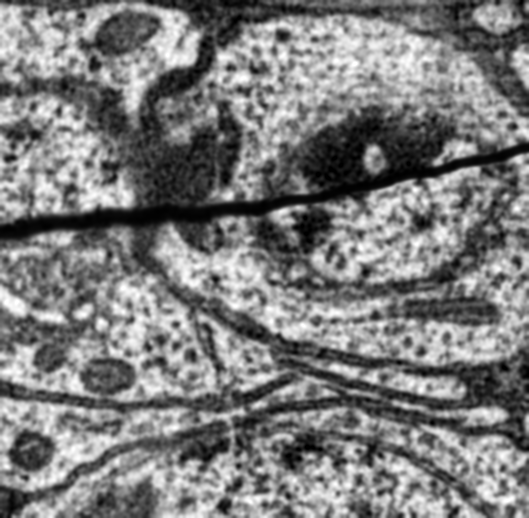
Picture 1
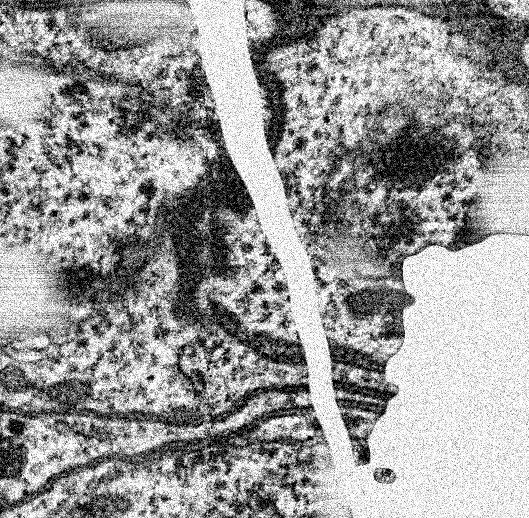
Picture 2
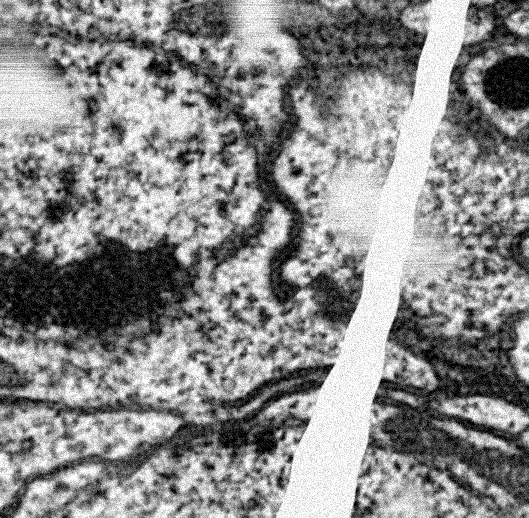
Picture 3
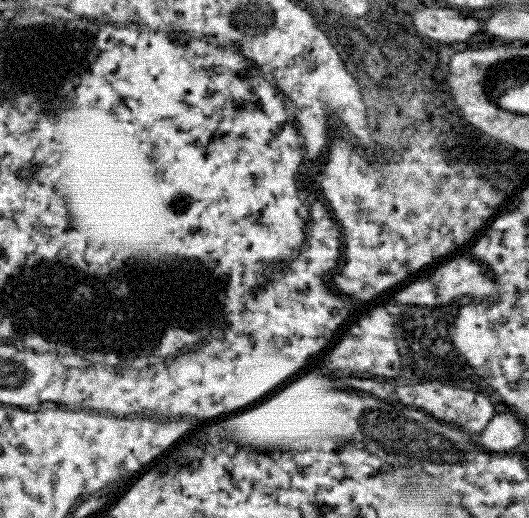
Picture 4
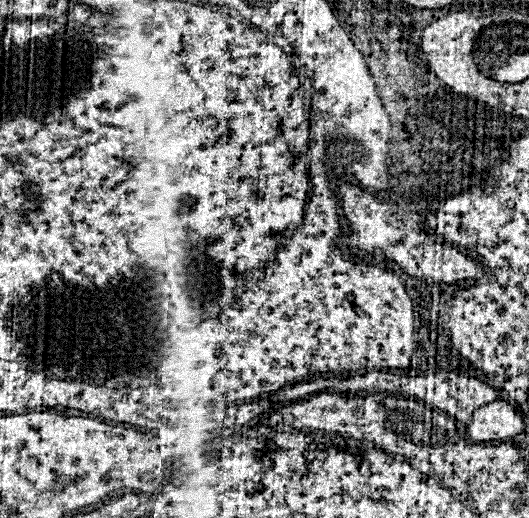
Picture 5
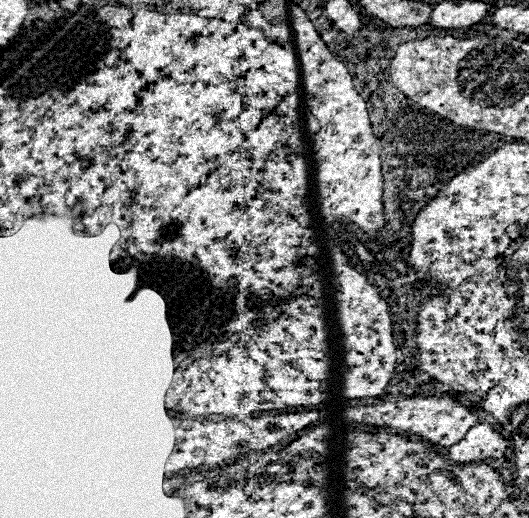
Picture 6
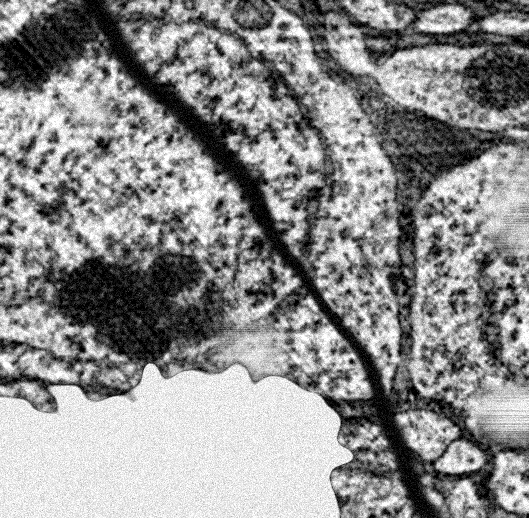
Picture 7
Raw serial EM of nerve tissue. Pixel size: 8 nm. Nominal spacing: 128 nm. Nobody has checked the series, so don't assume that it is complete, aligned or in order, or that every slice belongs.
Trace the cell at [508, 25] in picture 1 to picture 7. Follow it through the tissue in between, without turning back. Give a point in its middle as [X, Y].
[371, 11]

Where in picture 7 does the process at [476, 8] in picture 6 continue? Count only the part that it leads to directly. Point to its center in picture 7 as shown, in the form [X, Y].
[445, 19]

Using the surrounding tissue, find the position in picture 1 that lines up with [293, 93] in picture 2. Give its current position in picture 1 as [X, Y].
[263, 104]

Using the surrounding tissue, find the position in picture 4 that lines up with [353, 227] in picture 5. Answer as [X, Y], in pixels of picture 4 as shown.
[363, 262]

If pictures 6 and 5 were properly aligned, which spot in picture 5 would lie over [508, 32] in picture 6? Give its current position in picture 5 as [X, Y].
[521, 9]

